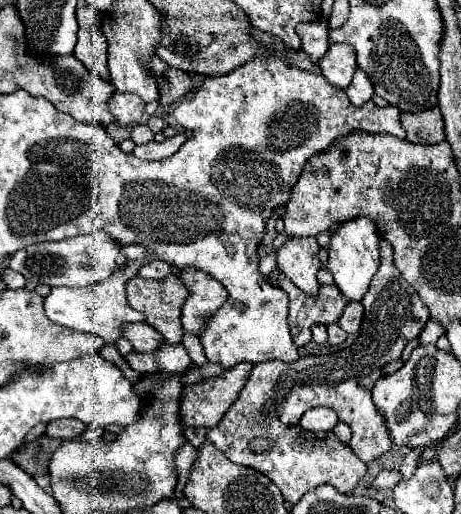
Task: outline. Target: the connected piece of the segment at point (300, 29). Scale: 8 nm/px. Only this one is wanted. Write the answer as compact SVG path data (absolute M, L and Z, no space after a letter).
M315 20L315 22L305 22L305 24L299 24L295 28L295 32L301 36L303 40L303 52L311 58L313 64L317 64L317 60L327 52L329 48L329 28L327 28L327 22L325 20Z

